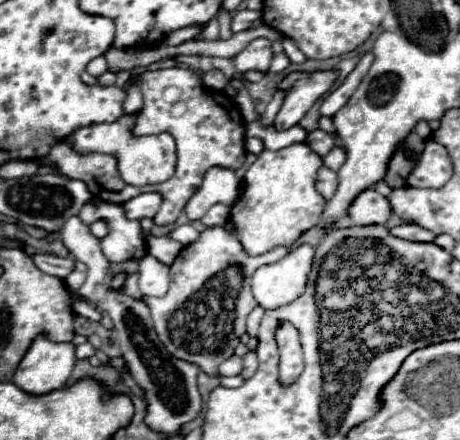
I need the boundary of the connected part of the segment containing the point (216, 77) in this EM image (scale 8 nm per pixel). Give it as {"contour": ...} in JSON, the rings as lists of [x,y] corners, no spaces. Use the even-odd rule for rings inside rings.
{"contour":[[[209,70],[209,72],[203,74],[203,84],[205,84],[209,90],[221,92],[221,90],[229,84],[229,80],[225,78],[225,74],[223,74],[221,70]]]}

